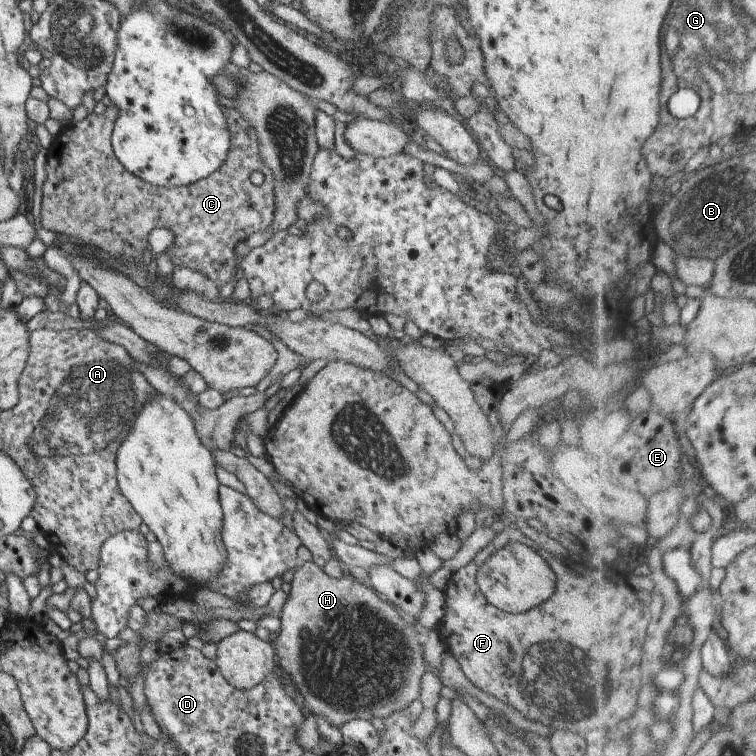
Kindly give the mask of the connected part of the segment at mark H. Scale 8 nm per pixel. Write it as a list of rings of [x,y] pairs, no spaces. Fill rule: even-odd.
[[[313,561],[297,566],[287,600],[280,612],[280,629],[272,642],[277,655],[276,669],[285,672],[303,698],[303,709],[310,715],[323,717],[331,726],[340,727],[355,719],[384,719],[395,711],[416,708],[420,680],[425,672],[422,657],[423,632],[379,596],[364,581],[344,575],[339,579],[327,576]]]

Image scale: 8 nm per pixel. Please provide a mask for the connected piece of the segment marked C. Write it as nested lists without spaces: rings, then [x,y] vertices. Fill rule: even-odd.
[[[116,106],[105,107],[102,114],[89,113],[80,121],[70,122],[62,127],[46,148],[45,180],[41,186],[40,224],[49,232],[60,233],[73,237],[96,247],[112,259],[123,258],[129,263],[137,263],[141,259],[142,250],[148,246],[148,234],[153,229],[164,228],[173,233],[173,244],[167,249],[172,265],[185,267],[206,276],[217,288],[222,289],[229,284],[235,274],[238,262],[233,259],[233,248],[239,241],[253,232],[267,230],[271,224],[274,200],[272,193],[273,175],[258,156],[257,133],[245,128],[242,116],[233,108],[222,106],[222,113],[226,118],[226,125],[230,136],[230,150],[223,159],[221,166],[216,168],[205,178],[196,180],[188,185],[178,187],[155,187],[141,180],[141,178],[127,172],[112,151],[110,134],[116,119]],[[251,172],[263,174],[263,181],[253,185],[249,181]],[[101,182],[107,192],[101,192]],[[119,194],[131,194],[133,200],[119,200]]]

